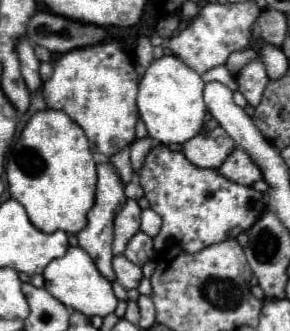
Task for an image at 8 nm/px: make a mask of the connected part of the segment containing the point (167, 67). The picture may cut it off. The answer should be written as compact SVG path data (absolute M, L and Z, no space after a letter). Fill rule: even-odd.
M169 54L153 60L139 82L137 96L137 108L149 136L161 144L185 144L195 134L199 134L207 114L207 106L203 102L203 86L205 82L201 76L183 64L177 56Z

